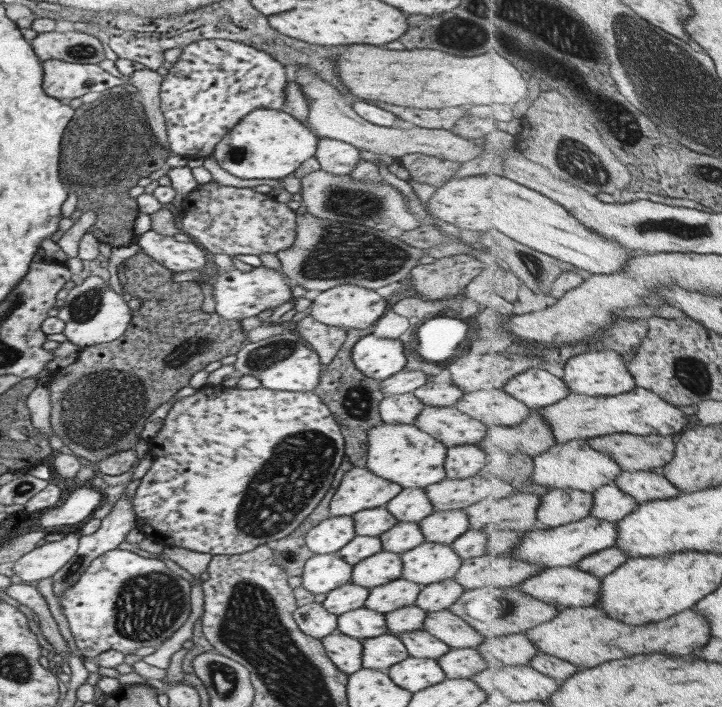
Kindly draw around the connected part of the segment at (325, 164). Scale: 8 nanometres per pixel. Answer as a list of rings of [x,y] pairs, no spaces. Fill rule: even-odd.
[[[319,139],[314,157],[319,168],[333,174],[351,174],[359,162],[359,152],[353,145],[330,139]]]

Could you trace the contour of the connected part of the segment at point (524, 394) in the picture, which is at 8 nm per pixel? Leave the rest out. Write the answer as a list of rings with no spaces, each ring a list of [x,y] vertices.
[[[531,368],[515,376],[504,386],[519,401],[527,404],[531,410],[551,407],[570,395],[570,388],[562,378],[553,376],[547,370]]]

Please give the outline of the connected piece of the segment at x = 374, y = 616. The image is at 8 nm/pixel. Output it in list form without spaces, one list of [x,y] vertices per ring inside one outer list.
[[[359,607],[337,615],[336,631],[361,641],[366,638],[389,634],[389,629],[387,629],[384,621],[384,615],[380,612]]]

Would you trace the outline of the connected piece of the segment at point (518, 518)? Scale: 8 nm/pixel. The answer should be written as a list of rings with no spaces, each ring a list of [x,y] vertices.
[[[515,492],[504,499],[481,499],[467,513],[469,528],[479,530],[511,529],[530,533],[538,528],[542,497],[535,493]]]

